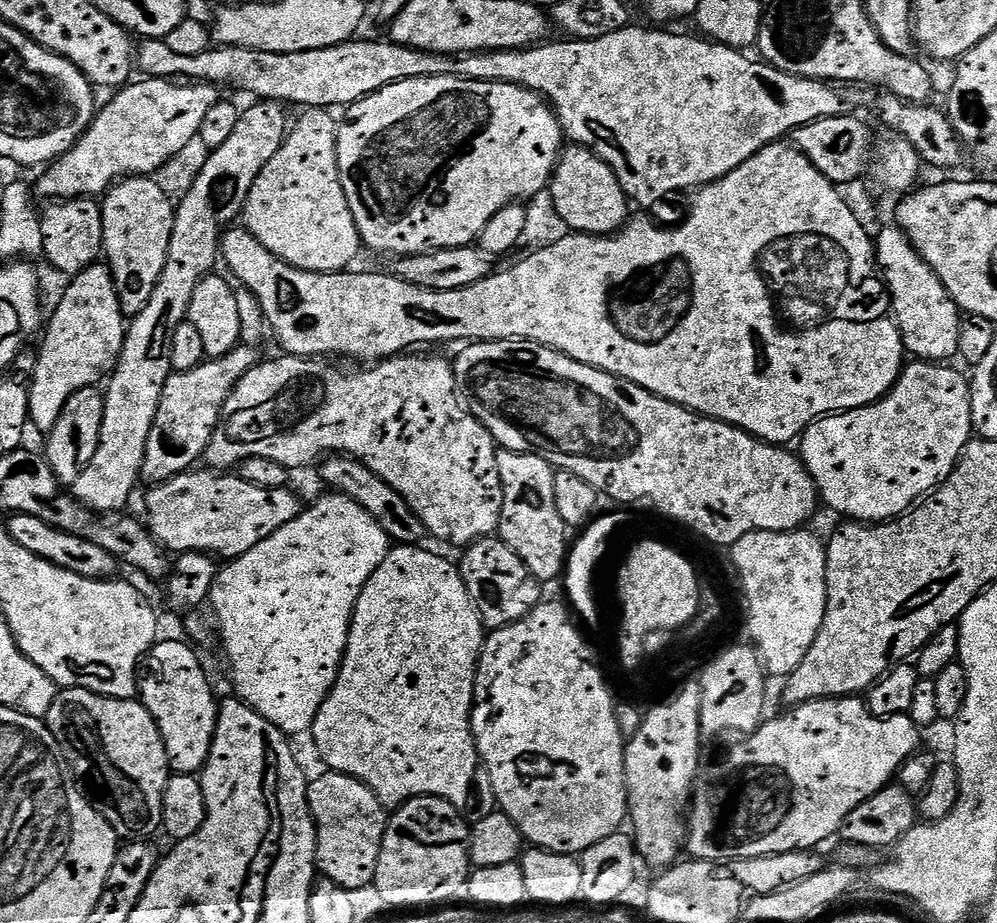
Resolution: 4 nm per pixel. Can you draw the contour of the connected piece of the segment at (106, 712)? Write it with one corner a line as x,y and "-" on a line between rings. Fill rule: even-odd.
66,688
57,691
46,723
60,743
64,759
67,760
84,795
92,801
98,814
102,814
102,818
110,822
117,837
136,842
141,838
152,838
148,836
161,831
164,822
164,791
168,785
170,769
162,734
139,699
115,700
113,696
99,696
97,692
87,692
81,688

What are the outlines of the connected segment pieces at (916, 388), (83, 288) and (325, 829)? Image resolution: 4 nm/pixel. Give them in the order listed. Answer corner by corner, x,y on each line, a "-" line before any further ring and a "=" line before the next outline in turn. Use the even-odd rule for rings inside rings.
944,362
909,363
892,391
875,404
823,416
808,425
798,441
799,458
816,483
819,499
844,516
840,518
870,525
891,522
935,492
956,469
960,455
974,436
972,389
967,375
948,367
952,366
=
97,262
90,265
71,277
67,284
68,289
65,290
60,305
53,310
52,316
50,312
47,317
46,327
42,332
44,341
40,344
40,352
35,353
36,369
32,372
28,389
28,418
31,427
36,427
41,434
52,431
54,422
58,422
58,414
62,414
62,406
66,406
74,393
83,388
97,387
101,381
112,375
122,354
126,335
126,317
118,302
118,290
114,286
112,271
108,269
107,263
=
328,771
324,778
309,783
308,808
312,812
312,820
316,824
316,866
319,875
325,880
332,880
338,886
349,890
364,888
376,878
376,867
384,841
384,831
390,819
379,798
371,792
361,780
352,776
343,776
341,772

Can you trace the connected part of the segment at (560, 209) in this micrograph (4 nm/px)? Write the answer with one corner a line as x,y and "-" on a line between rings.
568,146
561,151
560,163
552,173
550,191
556,211
573,233
607,236
619,232
630,219
630,201
614,170
588,148

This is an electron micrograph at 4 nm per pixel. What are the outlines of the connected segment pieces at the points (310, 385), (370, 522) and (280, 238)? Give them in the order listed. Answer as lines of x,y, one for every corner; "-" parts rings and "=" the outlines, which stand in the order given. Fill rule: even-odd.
280,354
277,360
266,362
264,360
258,363
241,378
234,386
233,392
226,398
224,410
207,448
207,467
212,470
232,470
243,464
245,460
269,460
270,462
278,462
289,470
295,470
295,468
304,468
307,464
313,463
312,465
315,465
317,461
329,454
343,454
351,456
354,460
361,460
371,472
378,474
378,478
382,478
393,490
402,494
402,498
412,507
414,514
424,524
424,531
429,537
437,536
438,539
445,540
448,544
460,544
459,546
467,546
478,540
495,537
500,527
502,502
504,501
504,491
496,461
498,445
486,430
486,426
482,426
482,422
478,422
472,417
463,399
458,395
453,365
449,361
447,364
446,361
439,360
436,356
412,355
416,354
401,354
373,363
368,367
360,366
357,367
360,368
357,372
343,372
336,365
339,363
329,362
324,358
305,358
287,354
-
372,420
384,420
384,425
381,426
377,436
372,433
=
339,494
327,495
322,497
317,504
312,504
309,508
307,505
301,511
300,516
294,518
294,522
288,522
286,526
282,526
282,530
274,530
274,534
270,534
270,538
258,542
258,546
254,546
254,550
236,557
235,560
227,561
219,569
211,590
210,607
212,606
212,612
216,615
216,624
220,627
220,640
224,643
224,656
228,659
229,670
232,671
232,684
236,687
235,695
245,704
250,705
258,714
262,714
262,718
266,718
266,722
273,724
279,732
289,738
299,732
309,731
318,710
322,710
322,702
326,702
344,661
358,594
362,594
366,582
372,577
374,570
378,570
378,566
382,566
382,562
390,551
390,541
386,530
382,530
380,523
366,510
362,510
362,506
358,506
358,502
=
309,108
299,113
300,121
291,125
284,138
283,146
266,162
262,174
254,182
246,198
242,217
248,231
266,246
279,260
293,264
307,272
342,272
359,252
362,252
360,231
350,214
346,194
342,190
340,171
336,161
336,130
338,120
331,111
323,108

